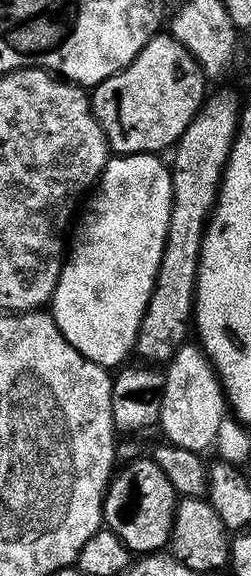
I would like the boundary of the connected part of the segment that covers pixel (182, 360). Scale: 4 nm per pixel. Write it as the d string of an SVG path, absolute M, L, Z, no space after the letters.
M186 343L180 350L172 356L172 360L167 362L164 373L164 398L160 408L159 428L164 428L164 433L171 444L183 449L195 449L205 451L212 445L212 440L220 433L220 424L224 421L224 409L226 413L226 398L224 396L224 386L220 383L220 378L216 375L216 370L212 368L212 362L204 356L204 350L199 344Z

